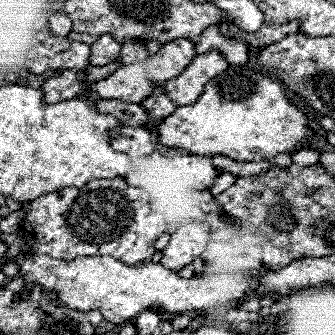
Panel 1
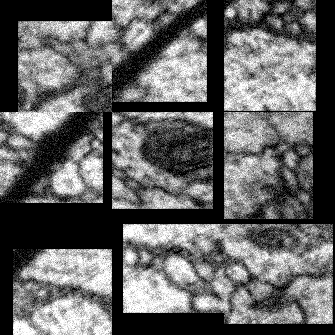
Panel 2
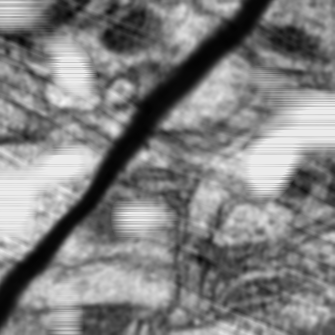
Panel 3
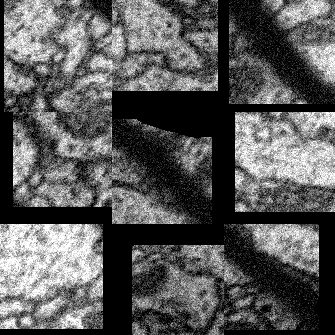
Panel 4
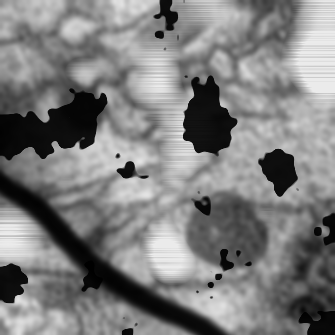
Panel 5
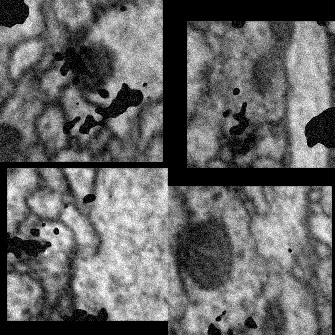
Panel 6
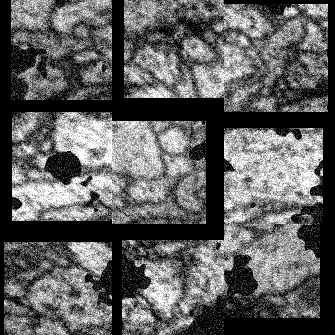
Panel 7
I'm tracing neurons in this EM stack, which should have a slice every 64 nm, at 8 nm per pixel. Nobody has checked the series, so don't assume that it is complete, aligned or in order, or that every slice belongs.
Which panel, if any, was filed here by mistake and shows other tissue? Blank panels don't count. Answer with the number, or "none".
none

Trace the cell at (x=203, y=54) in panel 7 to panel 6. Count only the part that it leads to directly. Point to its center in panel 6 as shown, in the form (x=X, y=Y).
(x=46, y=203)

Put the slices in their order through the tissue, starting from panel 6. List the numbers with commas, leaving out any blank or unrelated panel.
6, 2, 5, 1, 3, 4, 7

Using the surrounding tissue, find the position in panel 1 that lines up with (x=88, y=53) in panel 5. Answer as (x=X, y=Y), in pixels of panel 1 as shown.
(x=234, y=33)

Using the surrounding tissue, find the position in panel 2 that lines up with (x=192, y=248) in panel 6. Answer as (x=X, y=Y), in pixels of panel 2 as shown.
(x=181, y=137)

